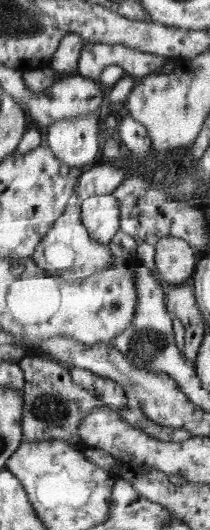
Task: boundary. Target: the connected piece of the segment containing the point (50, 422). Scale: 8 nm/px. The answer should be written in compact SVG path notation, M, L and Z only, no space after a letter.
M30 354L23 359L21 365L26 375L26 384L23 389L26 399L24 408L25 441L35 444L62 440L73 446L80 446L81 451L87 453L90 447L83 444L83 437L79 433L81 419L90 415L96 408L103 408L106 404L101 398L95 397L95 392L91 389L75 383L72 367L55 358L41 359Z

